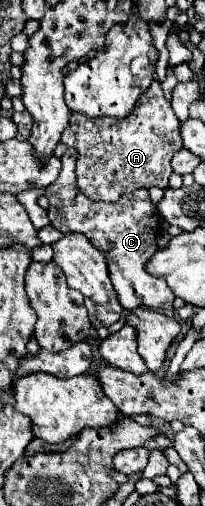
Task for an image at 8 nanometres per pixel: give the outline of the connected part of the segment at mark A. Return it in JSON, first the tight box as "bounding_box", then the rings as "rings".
{"bounding_box":[62,80,182,202],"rings":[[[156,80],[142,98],[138,98],[134,110],[126,118],[84,118],[72,114],[70,124],[62,134],[62,142],[78,152],[78,188],[88,198],[102,202],[114,202],[122,194],[130,194],[138,188],[168,188],[168,178],[172,174],[170,160],[178,150],[182,150],[180,122]]]}

